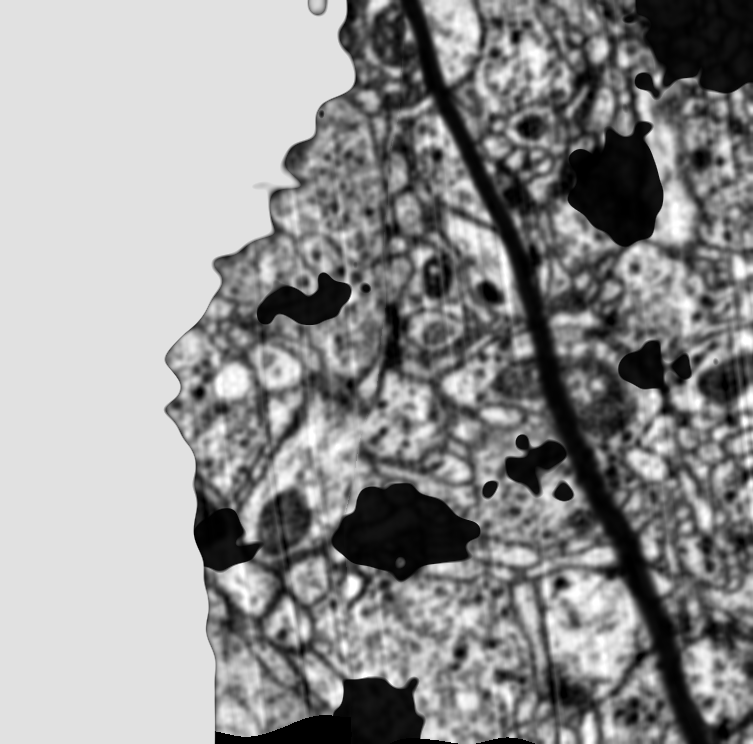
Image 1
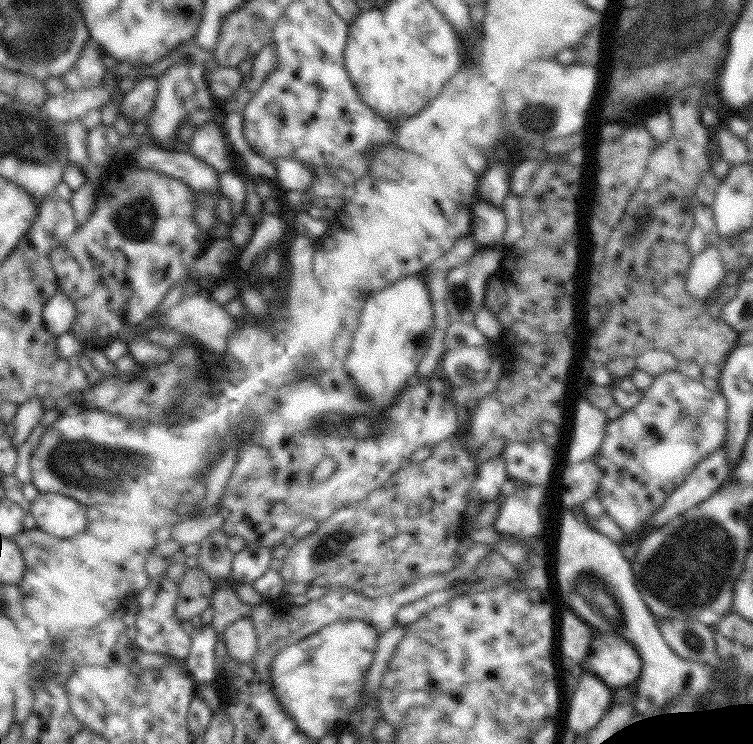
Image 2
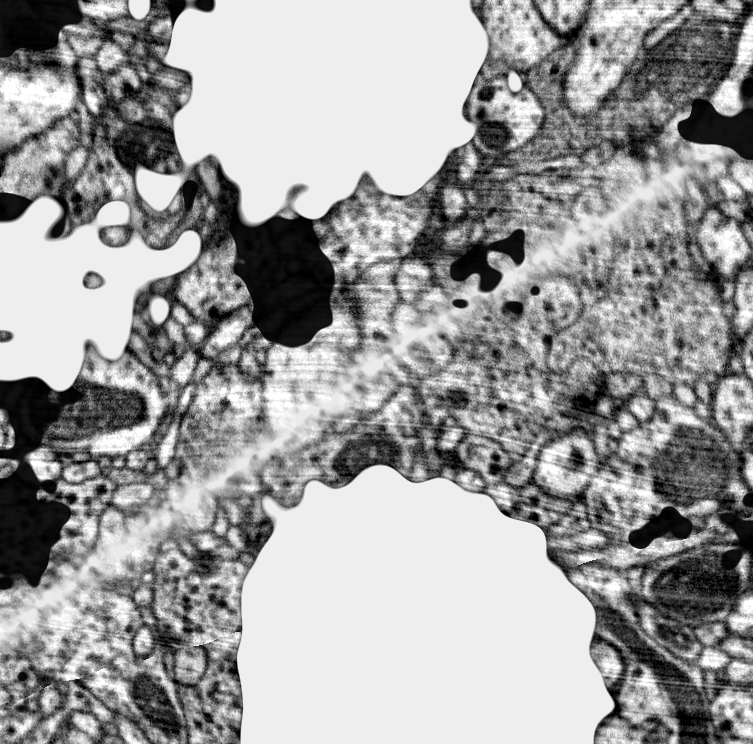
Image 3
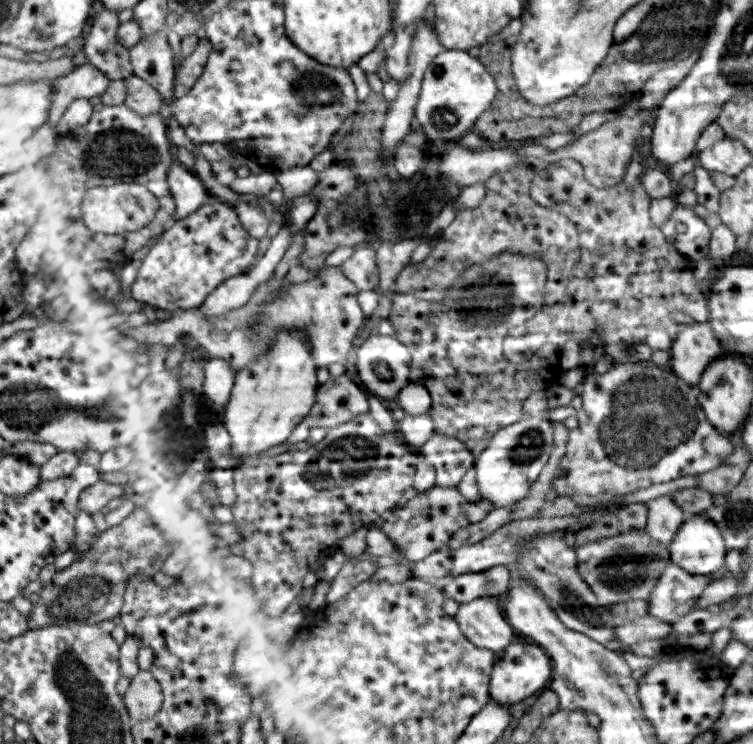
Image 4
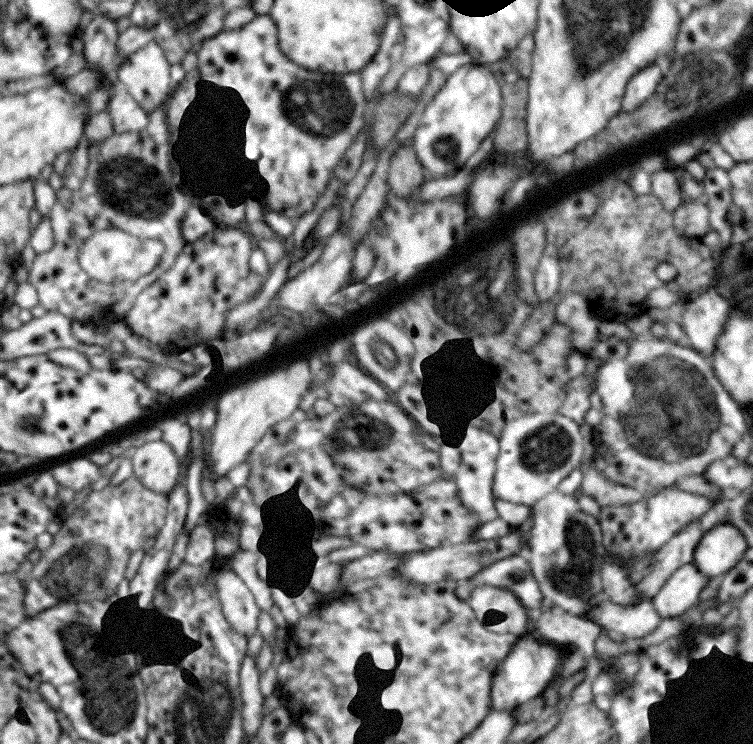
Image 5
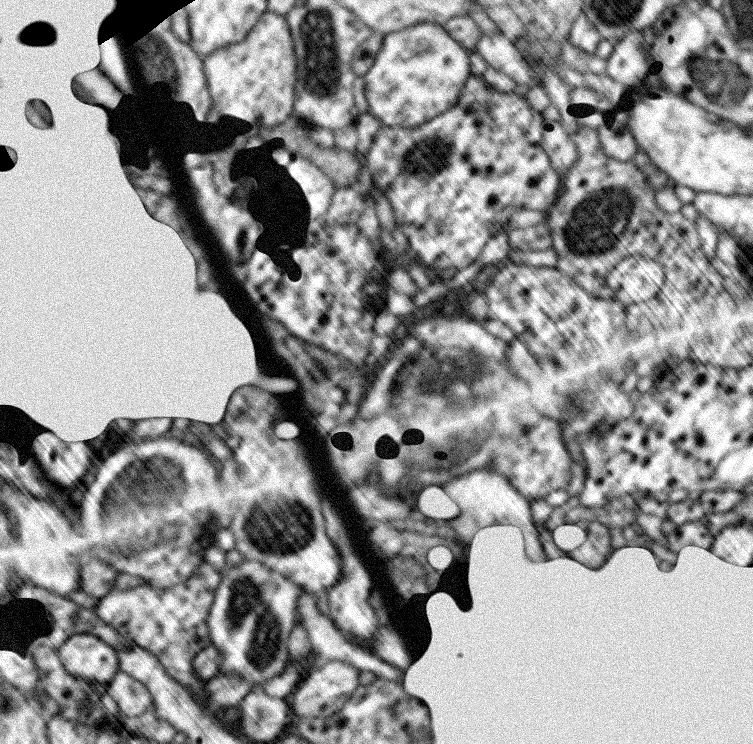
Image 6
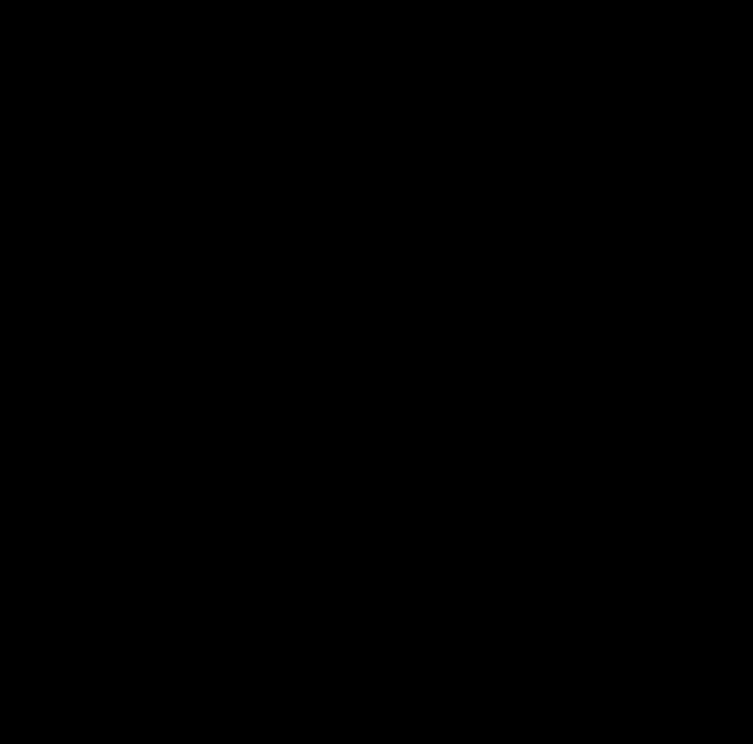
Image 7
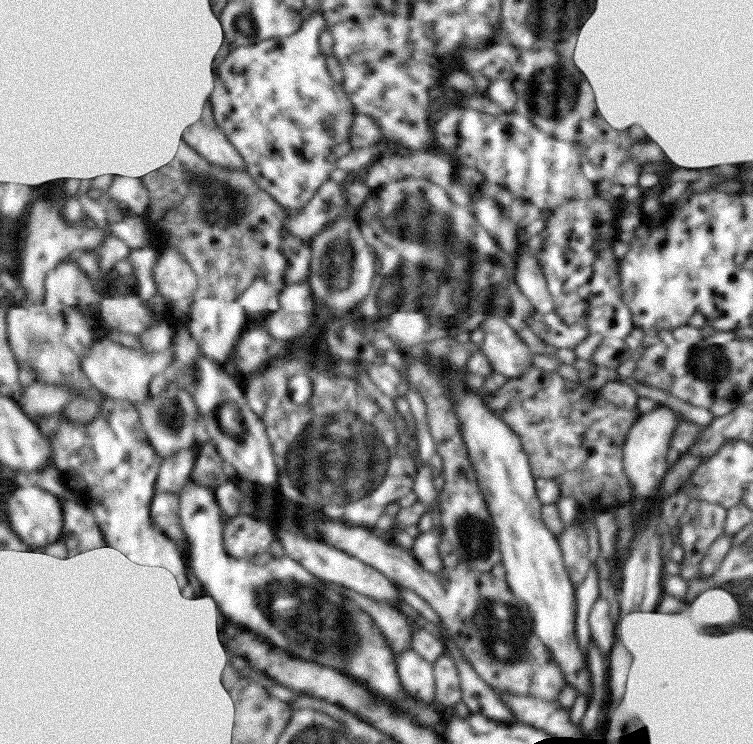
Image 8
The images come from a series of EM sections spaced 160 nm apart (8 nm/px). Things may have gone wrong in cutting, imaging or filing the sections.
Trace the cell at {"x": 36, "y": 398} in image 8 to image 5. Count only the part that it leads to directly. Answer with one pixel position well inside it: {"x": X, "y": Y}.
{"x": 735, "y": 473}

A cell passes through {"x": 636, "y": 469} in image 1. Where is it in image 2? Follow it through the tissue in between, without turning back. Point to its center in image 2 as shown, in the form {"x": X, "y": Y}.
{"x": 192, "y": 532}

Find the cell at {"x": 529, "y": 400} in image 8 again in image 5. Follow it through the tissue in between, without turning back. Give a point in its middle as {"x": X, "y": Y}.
{"x": 89, "y": 562}

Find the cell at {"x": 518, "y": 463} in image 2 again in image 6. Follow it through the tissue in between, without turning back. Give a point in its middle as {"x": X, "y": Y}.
{"x": 348, "y": 598}

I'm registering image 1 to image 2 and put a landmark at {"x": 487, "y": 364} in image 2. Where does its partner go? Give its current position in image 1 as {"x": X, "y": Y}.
{"x": 418, "y": 333}

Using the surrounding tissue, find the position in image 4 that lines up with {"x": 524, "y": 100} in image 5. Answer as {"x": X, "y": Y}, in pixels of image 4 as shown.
{"x": 509, "y": 71}

